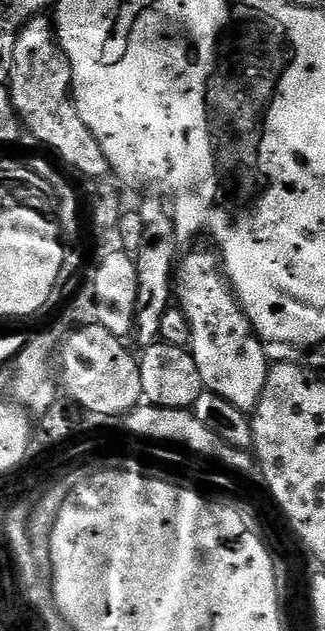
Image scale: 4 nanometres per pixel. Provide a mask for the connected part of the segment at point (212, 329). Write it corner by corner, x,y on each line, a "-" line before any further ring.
190,251
183,259
181,256
176,267
176,303
190,326
188,350
196,361
196,369
200,369
205,390
224,397
224,401
232,401
236,409
252,413
264,393
271,364
254,326
242,312
219,256
210,251

